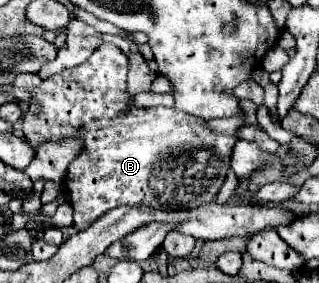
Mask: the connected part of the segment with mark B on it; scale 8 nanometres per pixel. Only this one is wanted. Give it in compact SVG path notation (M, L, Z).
M102 44L94 54L60 74L46 78L32 90L34 100L22 120L22 132L26 142L40 146L44 142L58 142L64 136L78 136L84 140L82 152L68 164L62 190L74 208L74 224L78 230L86 230L102 214L116 206L150 206L156 210L194 210L216 198L230 168L232 146L238 142L236 132L246 124L244 114L240 118L220 118L204 122L192 114L184 114L176 108L136 108L130 106L130 94L126 92L128 60L114 44Z

